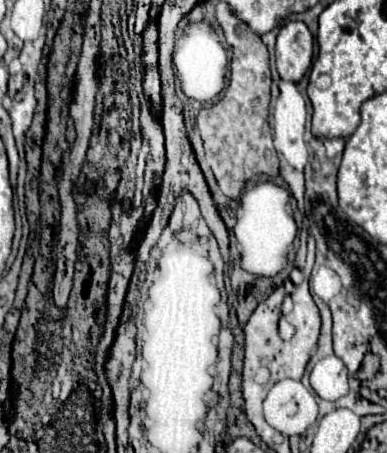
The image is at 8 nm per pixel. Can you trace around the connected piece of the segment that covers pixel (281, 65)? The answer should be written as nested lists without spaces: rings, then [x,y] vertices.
[[[300,20],[286,22],[276,38],[276,68],[284,80],[298,82],[312,64],[314,38]]]

